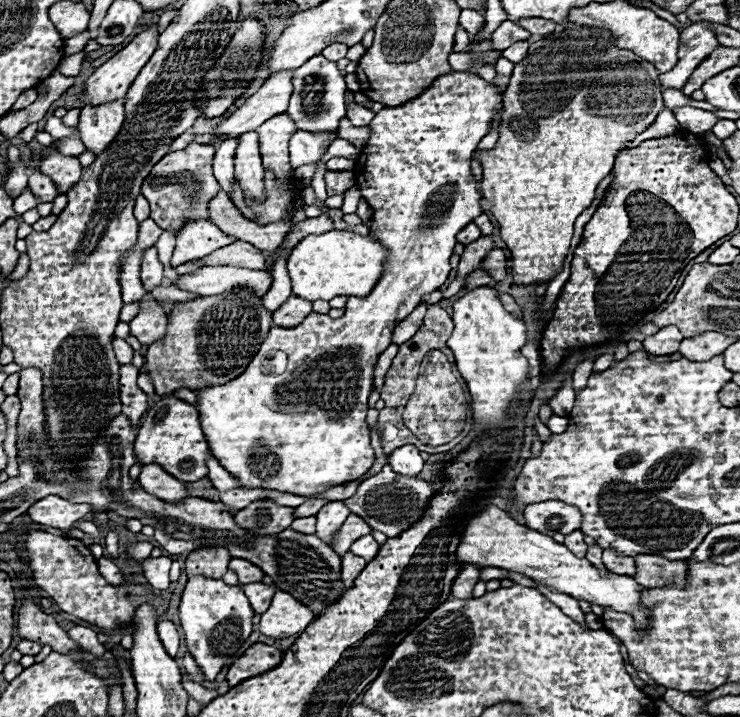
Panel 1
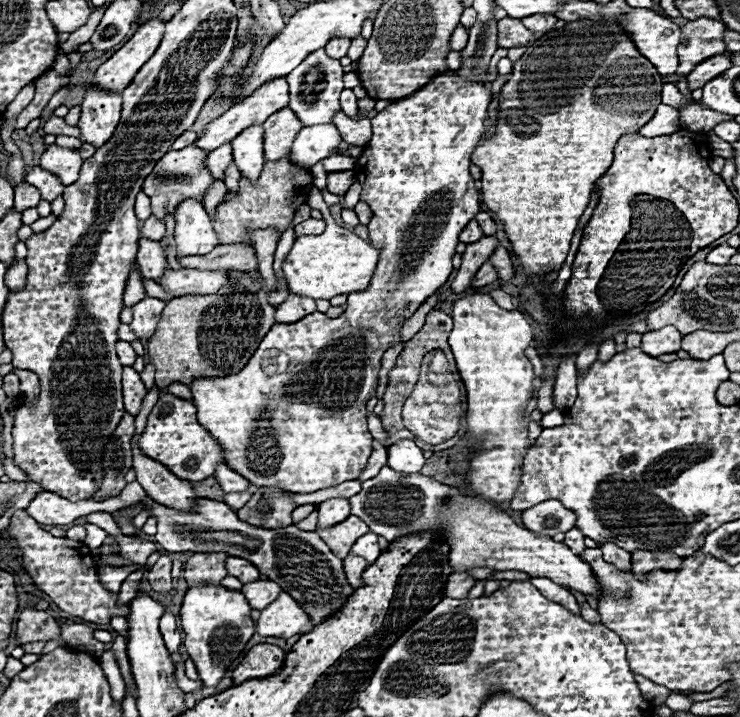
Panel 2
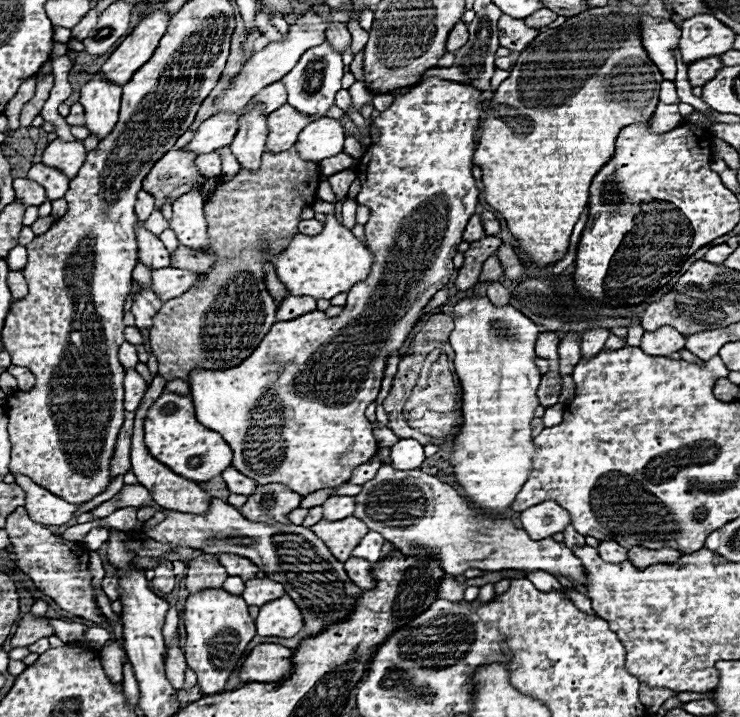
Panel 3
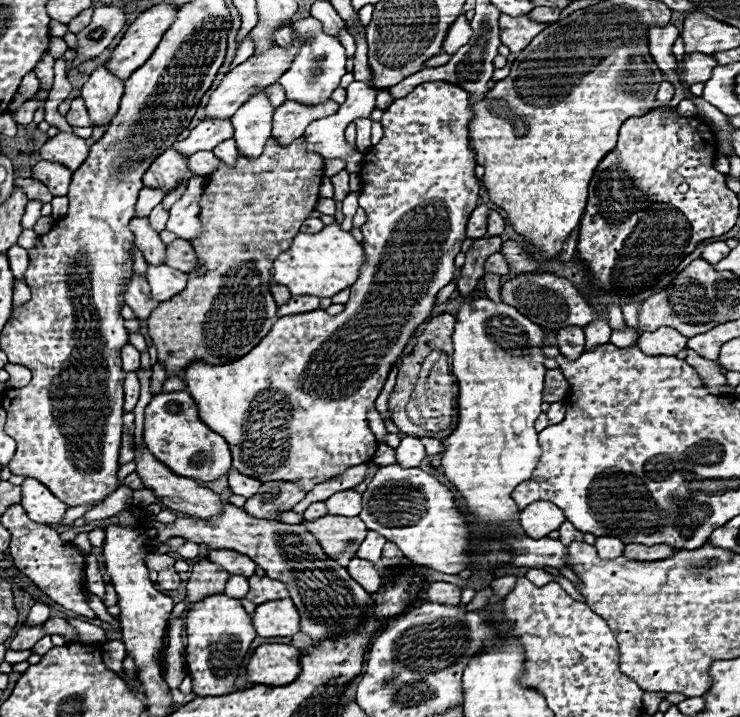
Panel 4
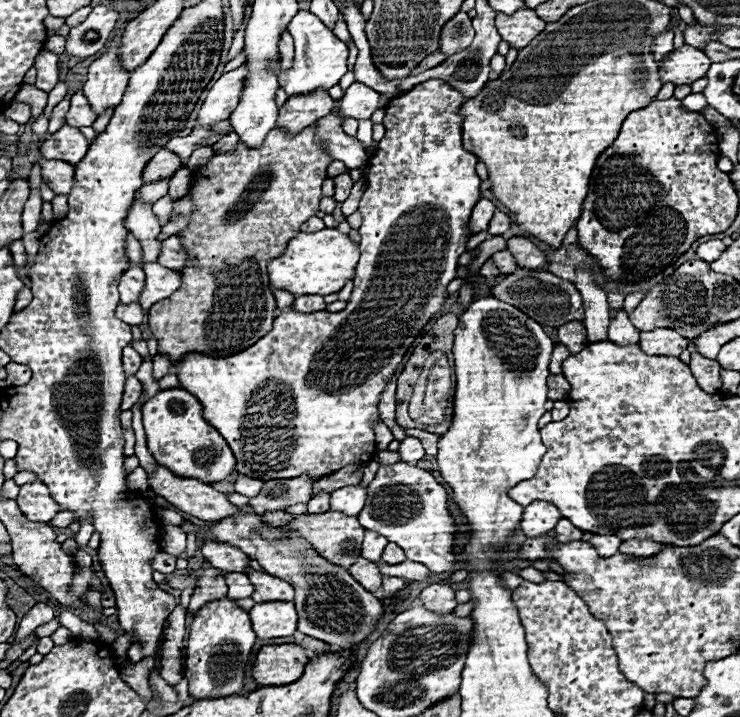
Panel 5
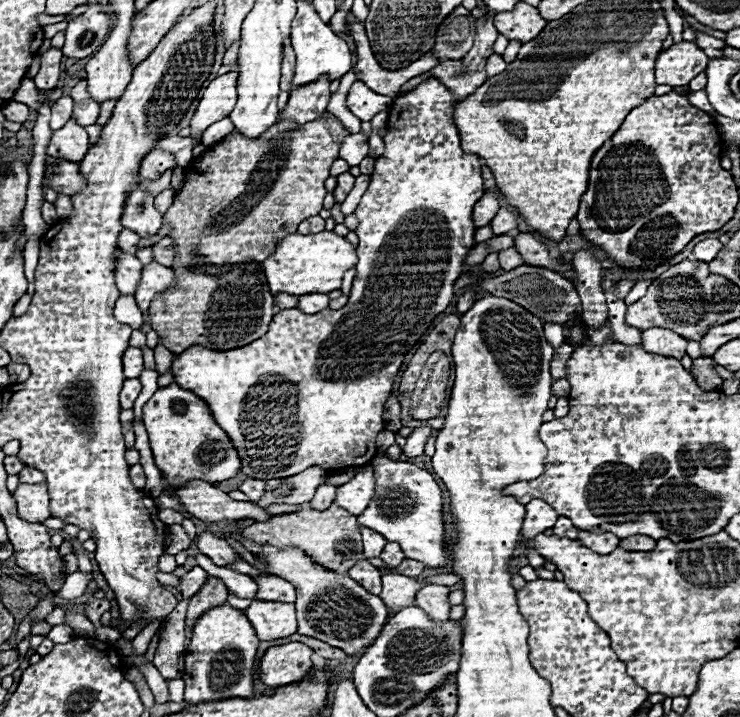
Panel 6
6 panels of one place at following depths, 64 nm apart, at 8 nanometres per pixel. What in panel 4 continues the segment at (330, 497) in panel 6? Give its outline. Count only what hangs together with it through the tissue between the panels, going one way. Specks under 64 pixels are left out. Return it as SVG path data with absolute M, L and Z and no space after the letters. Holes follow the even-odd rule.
M316 502L304 512L304 520L318 520L322 516L326 516L326 504L324 502Z

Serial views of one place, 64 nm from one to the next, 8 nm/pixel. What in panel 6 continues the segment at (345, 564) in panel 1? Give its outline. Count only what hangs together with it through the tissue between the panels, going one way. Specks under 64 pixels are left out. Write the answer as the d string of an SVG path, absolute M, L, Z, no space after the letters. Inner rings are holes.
M360 560L354 568L350 568L348 574L350 574L352 580L356 580L358 584L362 584L370 594L376 594L376 596L380 594L380 590L382 590L382 582L380 582L382 574L368 560Z

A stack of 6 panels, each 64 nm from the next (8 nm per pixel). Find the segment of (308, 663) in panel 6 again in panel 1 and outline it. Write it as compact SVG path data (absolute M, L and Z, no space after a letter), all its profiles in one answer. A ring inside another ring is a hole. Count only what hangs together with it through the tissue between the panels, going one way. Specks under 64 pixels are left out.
M252 644L228 670L226 680L230 684L230 688L242 684L242 680L248 680L252 676L264 674L268 670L272 670L274 666L278 666L282 660L282 652L278 652L278 648L268 646L268 644Z

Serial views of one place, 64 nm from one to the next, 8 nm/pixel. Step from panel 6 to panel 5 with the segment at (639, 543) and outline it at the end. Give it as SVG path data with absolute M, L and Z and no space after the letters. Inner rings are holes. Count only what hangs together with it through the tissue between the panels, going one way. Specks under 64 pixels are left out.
M630 540L630 542L622 542L620 552L622 554L630 554L630 556L656 556L662 552L664 544L652 542L652 540Z

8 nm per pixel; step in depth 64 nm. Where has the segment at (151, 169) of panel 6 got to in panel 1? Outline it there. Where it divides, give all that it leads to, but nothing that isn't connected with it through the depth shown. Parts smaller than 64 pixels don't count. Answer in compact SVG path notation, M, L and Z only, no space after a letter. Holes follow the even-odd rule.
M190 142L184 150L168 152L142 184L142 196L150 202L150 218L166 232L178 234L186 220L208 220L208 204L220 192L220 186L212 174L212 158L216 146Z

